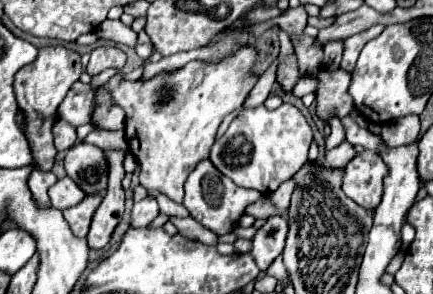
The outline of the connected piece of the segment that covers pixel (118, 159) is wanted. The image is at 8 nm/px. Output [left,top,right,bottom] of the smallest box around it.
[88,150,126,248]

